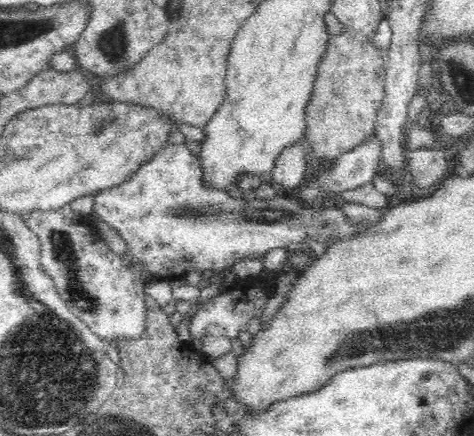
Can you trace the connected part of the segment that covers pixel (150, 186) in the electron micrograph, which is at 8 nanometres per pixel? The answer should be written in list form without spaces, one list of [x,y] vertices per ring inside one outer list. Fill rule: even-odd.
[[[171,142],[143,163],[130,179],[95,194],[92,215],[98,216],[114,227],[122,236],[129,248],[128,254],[122,258],[128,260],[130,268],[134,269],[130,261],[136,258],[154,275],[154,278],[169,281],[184,277],[192,270],[200,270],[206,275],[218,272],[248,257],[260,260],[270,249],[287,248],[290,244],[304,244],[307,237],[319,242],[320,245],[330,247],[339,242],[352,240],[360,236],[362,231],[373,227],[370,223],[350,223],[342,209],[304,205],[288,193],[280,193],[269,200],[254,197],[248,201],[230,196],[223,189],[205,187],[197,155],[190,152],[186,143]]]

